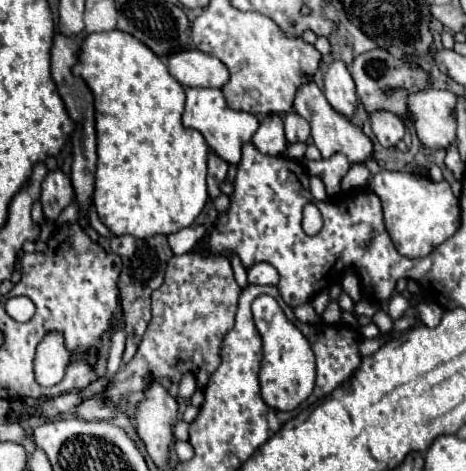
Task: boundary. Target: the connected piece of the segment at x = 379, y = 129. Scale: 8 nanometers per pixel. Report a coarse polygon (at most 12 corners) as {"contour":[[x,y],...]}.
{"contour":[[389,111],[371,113],[377,141],[395,147],[405,123]]}

